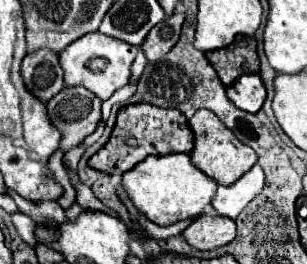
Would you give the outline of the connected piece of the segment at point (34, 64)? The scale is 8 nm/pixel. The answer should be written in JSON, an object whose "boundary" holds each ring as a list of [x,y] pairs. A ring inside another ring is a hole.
{"boundary":[[[36,49],[36,53],[28,53],[22,61],[22,77],[26,87],[32,89],[32,93],[36,93],[36,97],[44,103],[64,87],[58,57],[60,55],[50,49]]]}

